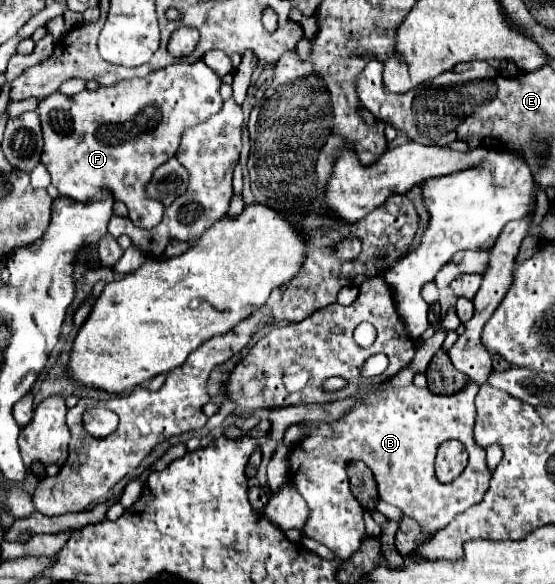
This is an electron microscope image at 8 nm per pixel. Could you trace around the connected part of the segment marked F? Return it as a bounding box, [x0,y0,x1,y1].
[38,61,222,229]

